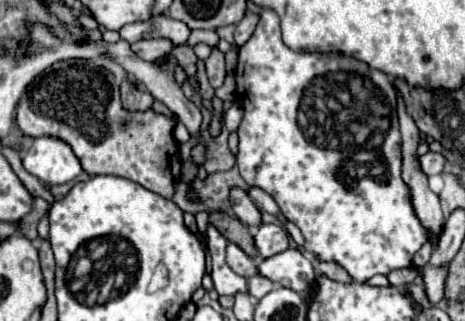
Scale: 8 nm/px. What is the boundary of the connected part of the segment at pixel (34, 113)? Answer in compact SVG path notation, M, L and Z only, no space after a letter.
M61 60L53 64L21 96L17 124L27 136L47 134L67 142L89 176L111 174L129 178L165 198L171 198L175 192L175 182L181 172L179 148L173 140L175 122L153 110L123 110L119 86L113 82L113 72L105 66L91 60Z

